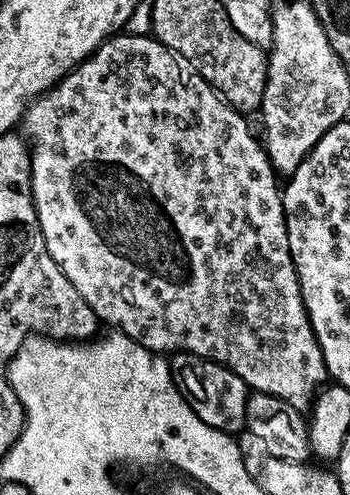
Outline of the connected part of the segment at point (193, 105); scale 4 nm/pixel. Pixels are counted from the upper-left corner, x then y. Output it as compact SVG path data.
M116 33L102 42L57 85L34 99L23 113L21 130L31 151L31 199L39 217L45 248L61 272L65 272L69 284L81 292L85 304L93 308L100 323L107 325L108 322L111 328L117 328L118 333L129 336L146 350L154 350L157 354L186 352L210 358L241 376L252 391L277 396L285 400L285 404L293 404L293 408L310 411L316 395L329 377L301 296L299 277L289 252L283 196L280 187L275 187L277 175L267 158L266 149L256 135L256 139L251 135L243 119L246 117L231 107L179 55L146 33L127 33Z

